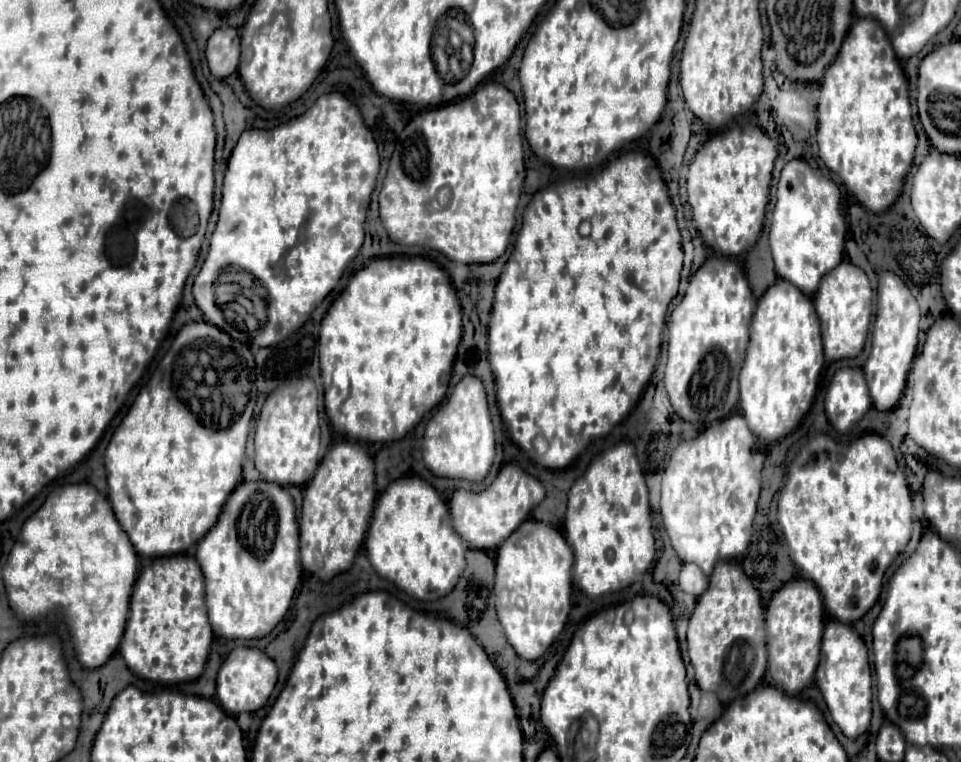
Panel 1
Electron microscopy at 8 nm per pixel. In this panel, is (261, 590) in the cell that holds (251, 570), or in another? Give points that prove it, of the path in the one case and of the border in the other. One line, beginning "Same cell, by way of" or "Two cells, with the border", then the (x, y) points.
Same cell, by way of (254, 580)

